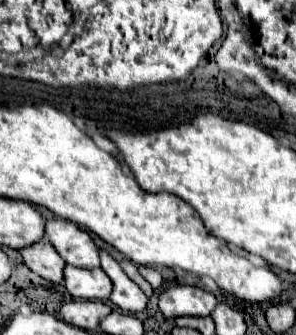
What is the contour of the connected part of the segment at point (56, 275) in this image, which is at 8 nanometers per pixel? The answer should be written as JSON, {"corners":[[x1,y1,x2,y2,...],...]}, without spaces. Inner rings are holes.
{"corners":[[41,239,29,247,19,249,19,255,23,257,23,263,43,279,51,283,61,283,63,281,63,259,59,259,57,251,47,243,47,239]]}

